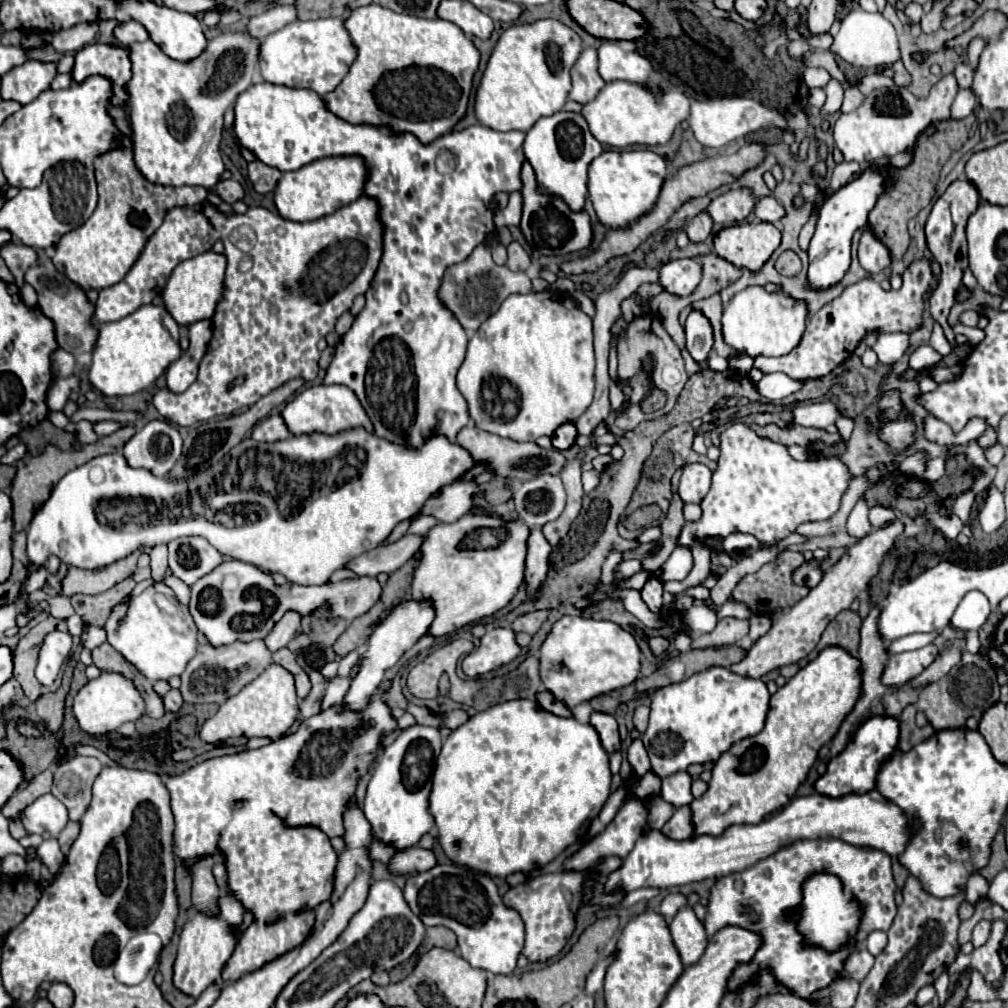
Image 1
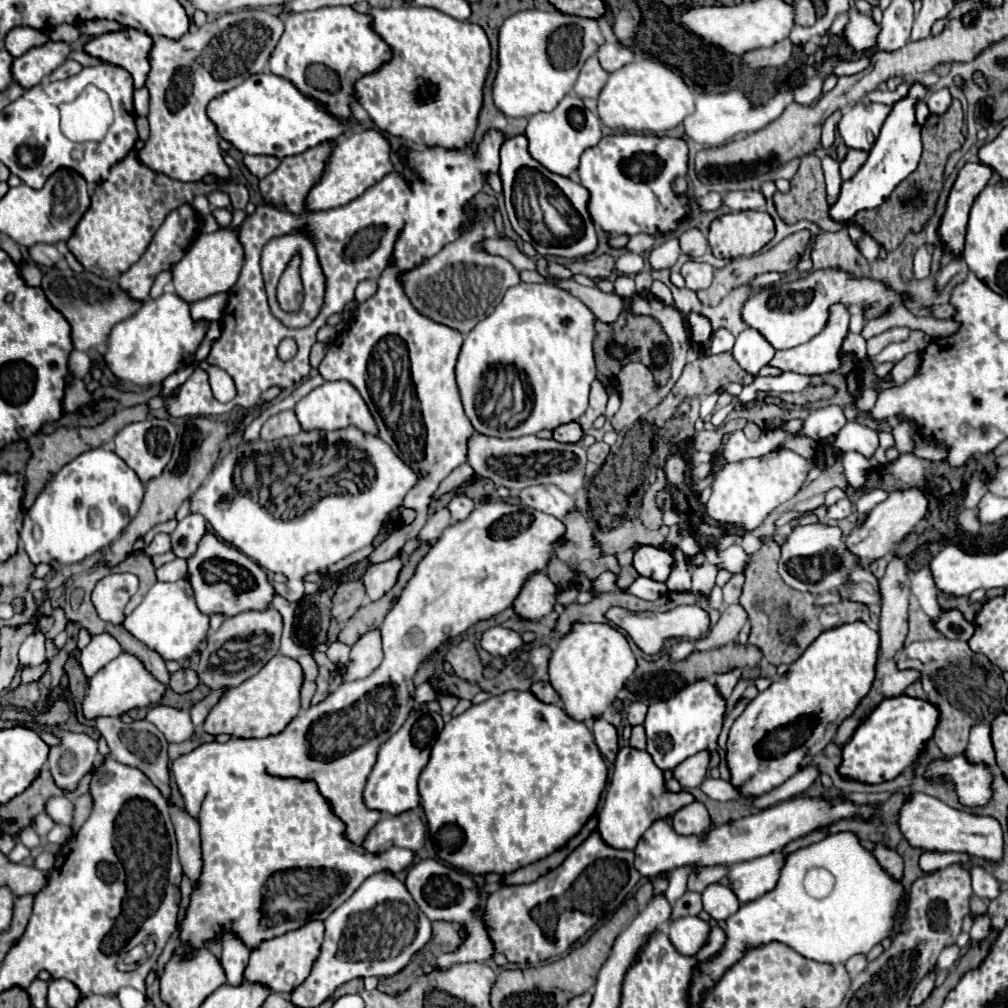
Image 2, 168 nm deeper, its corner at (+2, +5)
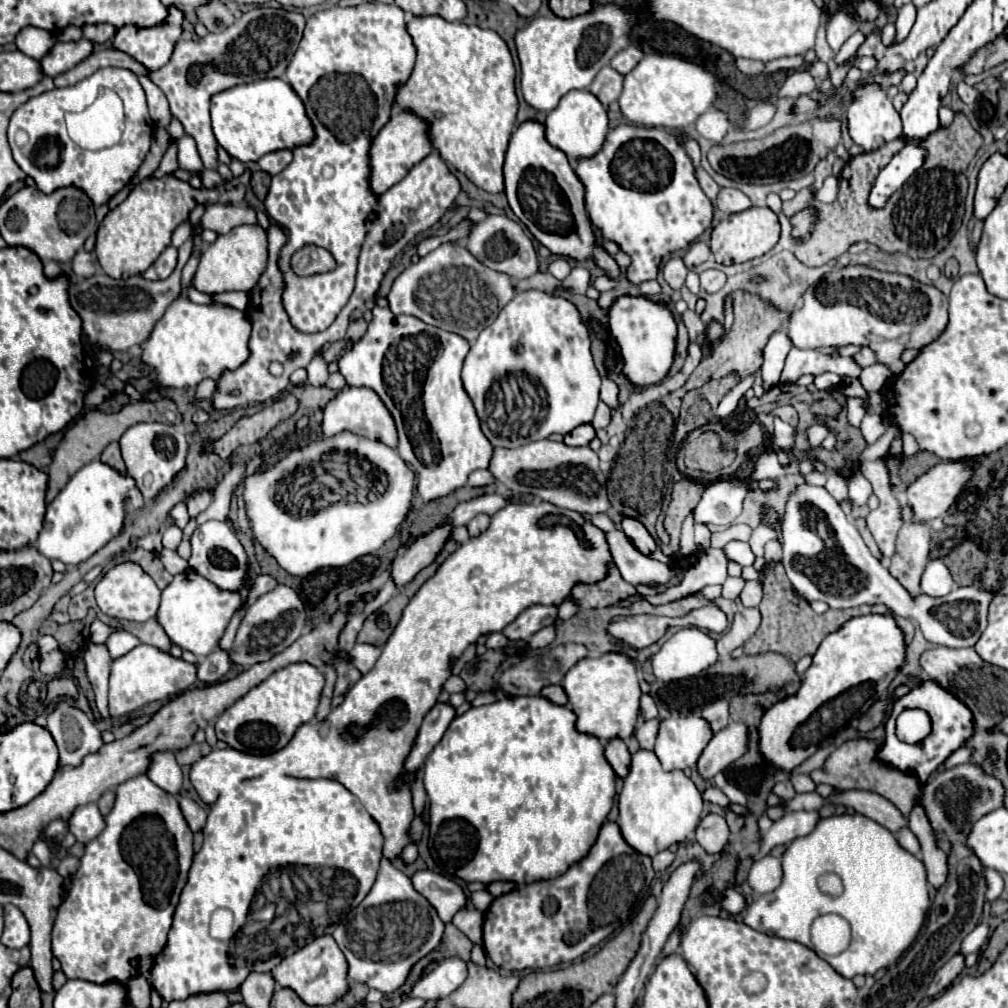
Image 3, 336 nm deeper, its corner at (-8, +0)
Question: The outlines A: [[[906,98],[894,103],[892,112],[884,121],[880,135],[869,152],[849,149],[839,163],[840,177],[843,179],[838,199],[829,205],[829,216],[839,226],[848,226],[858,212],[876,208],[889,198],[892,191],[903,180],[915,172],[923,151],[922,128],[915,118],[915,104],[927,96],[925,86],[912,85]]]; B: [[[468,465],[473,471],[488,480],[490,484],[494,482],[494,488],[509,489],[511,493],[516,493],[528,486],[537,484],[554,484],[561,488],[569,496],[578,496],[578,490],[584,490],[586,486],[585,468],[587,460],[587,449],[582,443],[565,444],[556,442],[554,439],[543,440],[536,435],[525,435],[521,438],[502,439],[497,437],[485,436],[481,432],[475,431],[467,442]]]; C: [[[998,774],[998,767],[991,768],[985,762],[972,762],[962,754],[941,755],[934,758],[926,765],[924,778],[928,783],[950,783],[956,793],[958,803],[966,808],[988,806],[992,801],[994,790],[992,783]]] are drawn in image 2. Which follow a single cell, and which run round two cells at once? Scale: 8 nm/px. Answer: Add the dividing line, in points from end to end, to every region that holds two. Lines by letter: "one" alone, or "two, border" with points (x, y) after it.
A: two, border (869, 152), (859, 168), (848, 180), (843, 181)
B: one
C: one

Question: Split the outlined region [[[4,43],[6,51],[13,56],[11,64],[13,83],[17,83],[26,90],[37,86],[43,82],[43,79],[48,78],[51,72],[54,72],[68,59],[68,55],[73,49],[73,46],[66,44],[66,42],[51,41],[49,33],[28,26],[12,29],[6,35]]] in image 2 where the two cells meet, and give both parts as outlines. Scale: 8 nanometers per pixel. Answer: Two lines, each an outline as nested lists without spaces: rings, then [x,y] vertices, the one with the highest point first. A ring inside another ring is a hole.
[[[28,26],[12,29],[4,39],[5,49],[13,58],[18,58],[31,48],[43,46],[49,41],[51,41],[49,33]]]
[[[49,41],[43,46],[31,48],[18,58],[13,58],[11,64],[13,83],[26,90],[37,86],[68,59],[72,49],[73,46],[66,42]]]

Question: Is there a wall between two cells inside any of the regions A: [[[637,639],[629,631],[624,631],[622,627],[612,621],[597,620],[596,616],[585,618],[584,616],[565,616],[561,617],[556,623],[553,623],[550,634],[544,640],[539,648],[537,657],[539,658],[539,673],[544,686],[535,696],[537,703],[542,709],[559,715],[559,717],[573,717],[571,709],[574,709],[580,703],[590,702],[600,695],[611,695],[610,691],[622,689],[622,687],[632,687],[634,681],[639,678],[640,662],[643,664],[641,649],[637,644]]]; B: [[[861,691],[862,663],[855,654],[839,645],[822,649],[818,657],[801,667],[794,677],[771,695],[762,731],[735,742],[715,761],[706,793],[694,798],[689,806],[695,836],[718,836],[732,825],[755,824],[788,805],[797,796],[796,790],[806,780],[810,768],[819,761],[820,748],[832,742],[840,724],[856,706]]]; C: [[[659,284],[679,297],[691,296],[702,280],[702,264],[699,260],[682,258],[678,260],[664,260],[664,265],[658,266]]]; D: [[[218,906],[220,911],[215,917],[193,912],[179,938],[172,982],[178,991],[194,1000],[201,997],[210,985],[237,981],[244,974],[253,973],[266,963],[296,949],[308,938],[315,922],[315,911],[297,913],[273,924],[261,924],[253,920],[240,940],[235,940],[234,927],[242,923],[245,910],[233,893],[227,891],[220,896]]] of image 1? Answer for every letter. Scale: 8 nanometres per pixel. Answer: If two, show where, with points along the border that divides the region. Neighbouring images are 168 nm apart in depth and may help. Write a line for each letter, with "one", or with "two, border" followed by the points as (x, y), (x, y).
A: two, border (544, 689), (549, 690), (570, 709)
B: one
C: one
D: two, border (237, 940), (229, 959), (221, 970), (220, 975), (224, 982)

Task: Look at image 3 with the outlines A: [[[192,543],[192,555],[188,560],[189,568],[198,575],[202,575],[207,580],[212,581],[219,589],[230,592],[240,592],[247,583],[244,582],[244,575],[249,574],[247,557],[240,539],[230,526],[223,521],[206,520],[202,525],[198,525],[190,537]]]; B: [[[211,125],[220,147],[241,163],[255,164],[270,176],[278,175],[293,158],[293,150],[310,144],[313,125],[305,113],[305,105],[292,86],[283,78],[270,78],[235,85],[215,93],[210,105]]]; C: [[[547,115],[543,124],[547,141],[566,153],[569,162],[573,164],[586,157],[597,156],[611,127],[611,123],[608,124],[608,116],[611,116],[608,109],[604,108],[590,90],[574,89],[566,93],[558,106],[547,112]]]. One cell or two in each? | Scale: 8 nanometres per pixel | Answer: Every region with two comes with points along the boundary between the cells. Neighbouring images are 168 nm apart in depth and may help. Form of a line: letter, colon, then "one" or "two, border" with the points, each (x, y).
A: one
B: two, border (292, 150), (280, 148), (266, 152), (254, 163)
C: one

